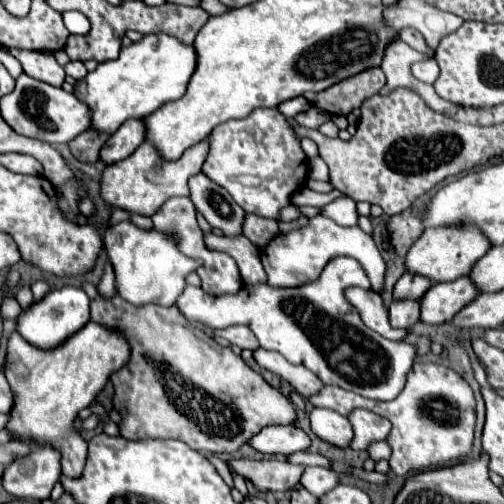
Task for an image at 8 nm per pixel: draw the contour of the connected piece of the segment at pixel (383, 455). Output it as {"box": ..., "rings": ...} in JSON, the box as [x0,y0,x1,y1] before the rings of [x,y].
{"box":[368,442,390,462],"rings":[[[374,442],[370,448],[368,448],[368,452],[370,452],[370,458],[374,460],[374,462],[380,462],[380,460],[390,460],[390,446],[386,444],[386,442]]]}

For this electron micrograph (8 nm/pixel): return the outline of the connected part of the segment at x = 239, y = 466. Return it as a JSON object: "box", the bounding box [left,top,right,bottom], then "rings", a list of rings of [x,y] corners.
{"box":[230,460,304,492],"rings":[[[232,460],[230,466],[240,476],[252,480],[258,490],[270,492],[294,488],[304,474],[304,466],[286,460]]]}

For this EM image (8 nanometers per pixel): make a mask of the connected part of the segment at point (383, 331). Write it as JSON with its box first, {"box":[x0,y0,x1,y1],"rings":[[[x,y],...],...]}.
{"box":[346,288,408,340],"rings":[[[348,288],[346,300],[358,310],[362,322],[378,332],[380,336],[388,340],[402,340],[408,332],[396,330],[388,324],[388,310],[382,304],[382,298],[374,290],[362,290],[362,288]]]}

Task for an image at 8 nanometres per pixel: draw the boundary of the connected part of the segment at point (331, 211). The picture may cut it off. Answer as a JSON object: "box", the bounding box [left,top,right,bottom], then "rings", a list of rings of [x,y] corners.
{"box":[320,198,358,226],"rings":[[[338,198],[320,210],[322,216],[332,218],[340,226],[354,226],[358,220],[356,202],[352,198]]]}

